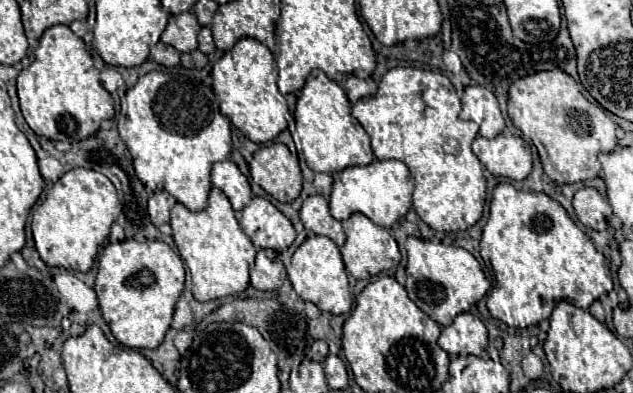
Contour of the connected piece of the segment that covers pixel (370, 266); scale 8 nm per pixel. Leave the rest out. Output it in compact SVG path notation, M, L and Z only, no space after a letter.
M351 214L349 222L343 222L345 234L347 234L347 242L341 248L341 256L345 262L345 268L351 276L355 278L373 278L383 270L389 270L393 266L399 264L401 254L397 248L395 238L389 234L387 228L373 224L365 214Z

